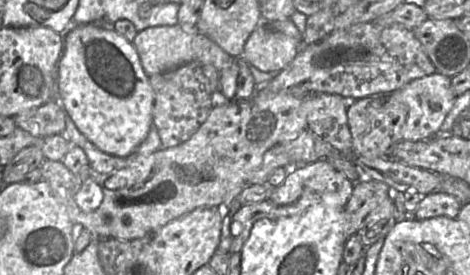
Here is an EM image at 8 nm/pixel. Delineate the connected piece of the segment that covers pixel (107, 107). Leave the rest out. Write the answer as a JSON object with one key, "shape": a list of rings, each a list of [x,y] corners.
{"shape":[[[87,23],[71,25],[63,34],[63,51],[57,65],[57,100],[61,104],[67,116],[69,116],[78,130],[84,134],[97,148],[105,153],[127,157],[131,155],[147,138],[152,126],[152,114],[154,106],[154,93],[149,82],[149,75],[142,67],[139,55],[132,42],[118,34],[112,27],[100,23]]]}

